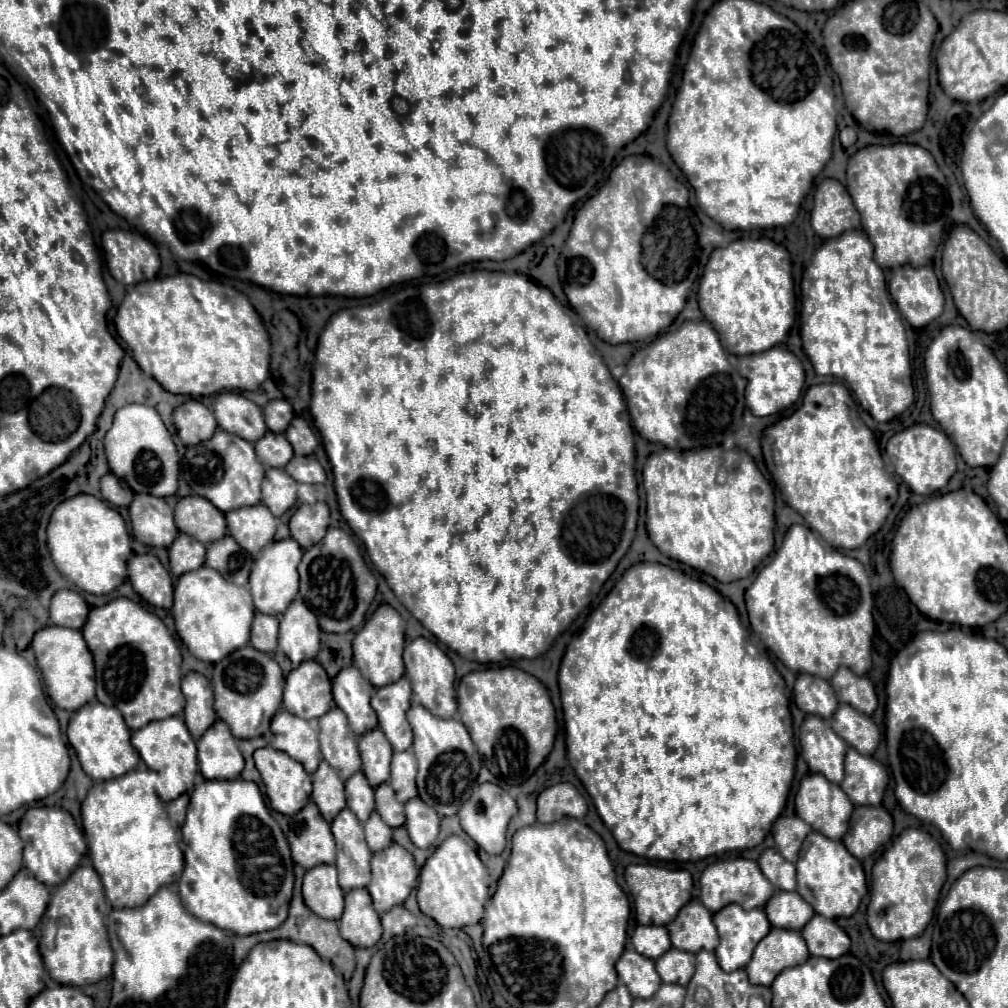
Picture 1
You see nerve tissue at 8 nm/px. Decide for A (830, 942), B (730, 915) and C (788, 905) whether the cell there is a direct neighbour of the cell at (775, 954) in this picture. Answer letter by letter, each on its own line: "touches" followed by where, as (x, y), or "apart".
A: touches (805, 942)
B: touches (756, 946)
C: touches (786, 929)

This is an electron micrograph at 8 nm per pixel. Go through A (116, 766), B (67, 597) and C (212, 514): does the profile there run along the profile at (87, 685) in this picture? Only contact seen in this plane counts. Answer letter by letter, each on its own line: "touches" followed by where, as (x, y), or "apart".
A: touches (83, 705)
B: touches (66, 627)
C: apart

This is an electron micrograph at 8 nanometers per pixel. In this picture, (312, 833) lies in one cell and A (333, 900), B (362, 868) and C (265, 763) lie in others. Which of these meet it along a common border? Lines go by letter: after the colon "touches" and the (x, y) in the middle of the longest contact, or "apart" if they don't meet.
A: touches (321, 863)
B: touches (334, 841)
C: touches (300, 810)

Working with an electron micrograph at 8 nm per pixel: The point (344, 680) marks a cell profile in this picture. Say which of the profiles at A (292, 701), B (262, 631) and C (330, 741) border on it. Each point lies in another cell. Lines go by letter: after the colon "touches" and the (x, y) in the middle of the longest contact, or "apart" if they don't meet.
A: touches (331, 691)
B: apart
C: touches (347, 722)

